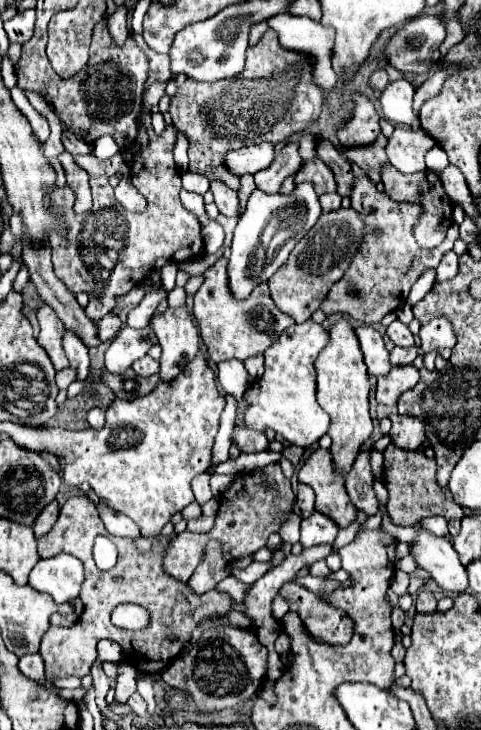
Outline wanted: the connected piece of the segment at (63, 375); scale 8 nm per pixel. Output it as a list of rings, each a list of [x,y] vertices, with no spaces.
[[[69,366],[69,368],[65,368],[65,370],[61,370],[61,372],[57,372],[57,378],[55,378],[55,382],[57,382],[57,386],[59,386],[59,390],[65,390],[73,380],[77,378],[77,372]]]

